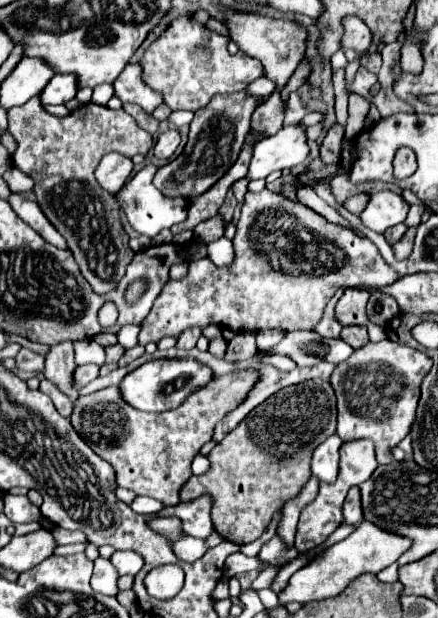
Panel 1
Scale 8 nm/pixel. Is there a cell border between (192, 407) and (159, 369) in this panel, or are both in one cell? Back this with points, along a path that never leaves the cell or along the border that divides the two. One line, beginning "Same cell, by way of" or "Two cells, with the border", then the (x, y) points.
Two cells, with the border (161, 413), (176, 409), (176, 407), (179, 407), (184, 402), (188, 395), (194, 393), (196, 389), (201, 389), (208, 383)

